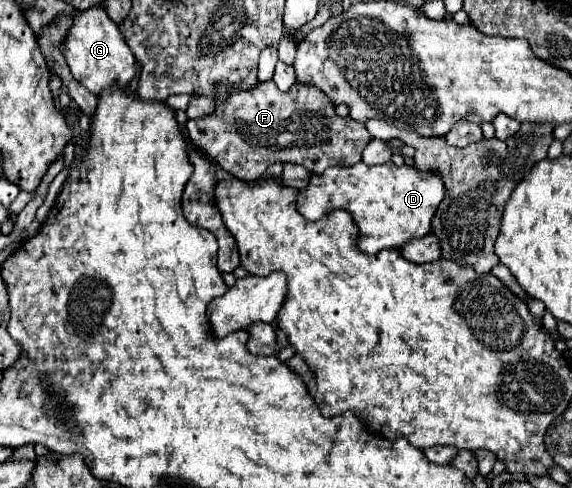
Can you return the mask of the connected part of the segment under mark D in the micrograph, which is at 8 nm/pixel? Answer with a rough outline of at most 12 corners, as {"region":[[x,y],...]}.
{"region":[[393,163],[313,175],[297,209],[349,211],[359,249],[431,231],[445,185]]}

